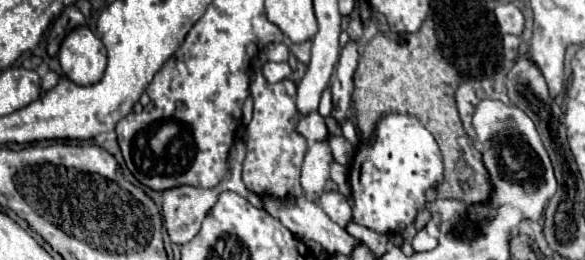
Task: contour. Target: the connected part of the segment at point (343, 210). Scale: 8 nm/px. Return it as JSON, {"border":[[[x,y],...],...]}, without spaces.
{"border":[[[337,190],[325,192],[325,194],[319,198],[319,204],[321,204],[321,208],[325,210],[325,214],[327,214],[333,222],[337,222],[339,226],[345,226],[345,224],[351,220],[351,206],[349,206],[347,198],[345,198],[341,192],[337,192]]]}

